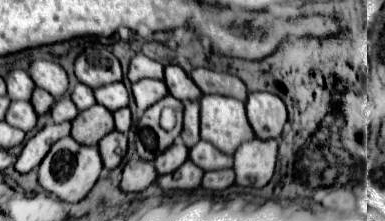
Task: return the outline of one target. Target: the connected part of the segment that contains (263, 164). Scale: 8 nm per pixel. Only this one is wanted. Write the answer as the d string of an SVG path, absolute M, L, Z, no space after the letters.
M247 140L237 148L235 156L235 174L239 186L255 186L263 188L273 172L275 172L275 158L277 158L277 140Z

